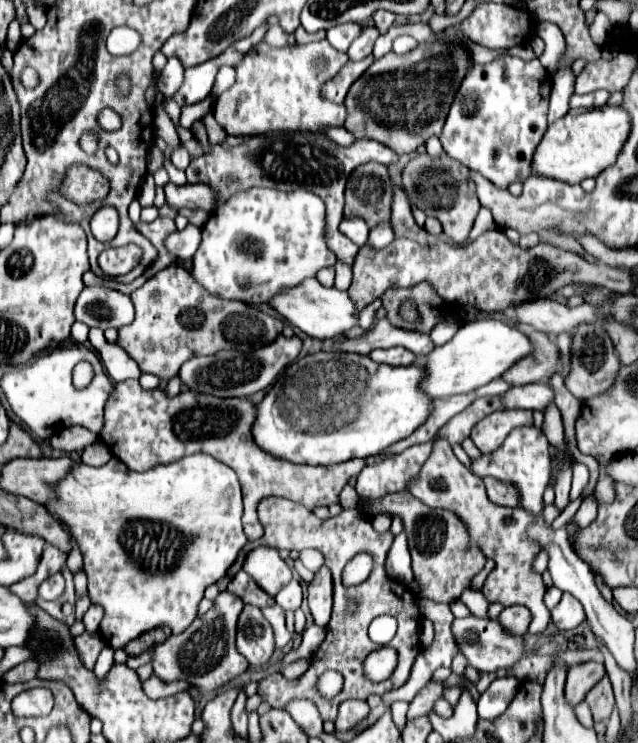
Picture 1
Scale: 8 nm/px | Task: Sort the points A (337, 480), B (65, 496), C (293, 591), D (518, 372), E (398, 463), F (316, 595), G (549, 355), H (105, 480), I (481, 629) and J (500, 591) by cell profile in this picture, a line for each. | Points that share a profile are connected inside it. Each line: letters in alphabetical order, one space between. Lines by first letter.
A
B H
C
D G
E
F
I
J

